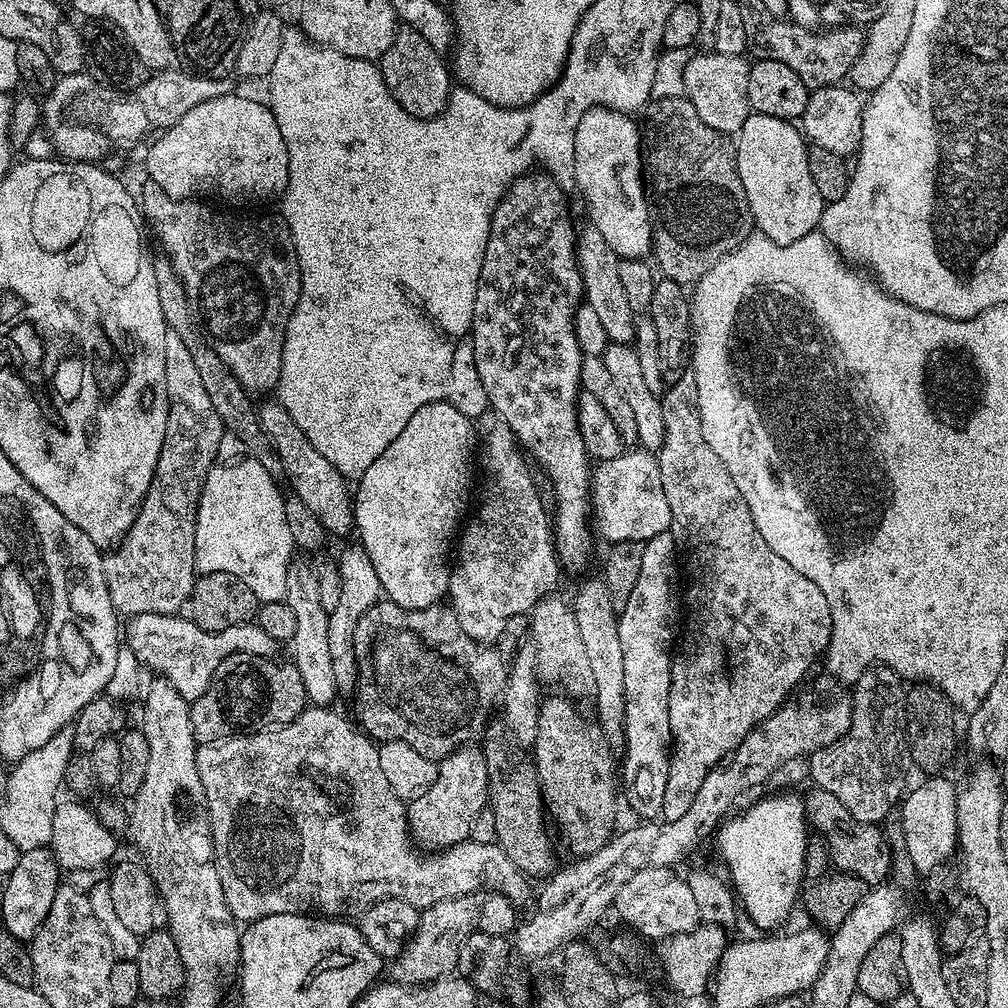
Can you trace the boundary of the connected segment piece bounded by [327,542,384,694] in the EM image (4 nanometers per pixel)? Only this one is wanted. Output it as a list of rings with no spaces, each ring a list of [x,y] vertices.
[[[358,542],[344,545],[336,556],[339,570],[339,598],[334,610],[329,613],[327,634],[329,635],[330,658],[337,691],[353,693],[357,680],[357,656],[354,650],[353,636],[362,614],[383,599],[383,588],[378,579],[377,571],[369,556]]]

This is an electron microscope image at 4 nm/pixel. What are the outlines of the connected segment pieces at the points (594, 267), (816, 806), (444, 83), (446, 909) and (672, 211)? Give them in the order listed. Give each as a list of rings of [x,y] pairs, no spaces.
[[[588,226],[585,232],[579,233],[576,241],[576,265],[580,267],[580,277],[584,283],[583,299],[590,310],[598,314],[598,319],[602,322],[602,328],[605,330],[607,339],[613,344],[632,344],[636,338],[636,317],[637,313],[630,310],[630,302],[626,299],[626,293],[618,275],[618,266],[621,257],[616,255],[610,243],[609,237],[598,234],[594,226]]]
[[[818,787],[811,789],[809,796],[803,797],[804,814],[813,833],[824,837],[828,848],[828,856],[841,872],[849,872],[851,876],[862,878],[866,886],[879,886],[889,879],[893,871],[894,852],[885,833],[875,824],[858,822],[834,794]]]
[[[407,26],[401,27],[390,50],[386,50],[386,54],[380,57],[378,67],[390,94],[408,112],[435,114],[444,111],[450,91],[450,68],[445,57],[434,51],[430,42],[422,38],[422,34]]]
[[[472,894],[446,898],[423,909],[415,934],[402,954],[391,961],[391,979],[401,984],[419,986],[453,975],[457,971],[456,963],[462,959],[462,942],[477,931],[479,919],[480,905]]]
[[[684,96],[653,99],[647,112],[652,129],[646,132],[646,168],[654,197],[651,255],[667,279],[692,286],[718,258],[754,232],[746,190],[738,178],[736,149],[725,133],[706,127]]]

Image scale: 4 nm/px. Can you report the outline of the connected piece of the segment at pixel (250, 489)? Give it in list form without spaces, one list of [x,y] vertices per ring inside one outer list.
[[[251,458],[242,459],[240,472],[229,463],[224,468],[213,467],[210,478],[204,482],[204,492],[196,504],[196,533],[194,534],[194,550],[196,551],[197,573],[225,572],[234,574],[234,578],[242,578],[250,590],[254,590],[260,604],[284,600],[286,594],[286,570],[294,559],[292,535],[286,526],[284,513],[285,497],[280,496],[278,481],[266,472],[265,467]]]

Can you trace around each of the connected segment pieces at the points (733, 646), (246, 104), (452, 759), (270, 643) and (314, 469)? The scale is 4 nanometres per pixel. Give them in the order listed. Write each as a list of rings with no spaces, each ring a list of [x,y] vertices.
[[[684,374],[669,383],[660,396],[660,405],[666,426],[658,453],[662,490],[666,490],[666,502],[670,505],[670,531],[682,553],[682,572],[685,577],[688,575],[688,593],[685,591],[682,596],[683,603],[688,603],[688,617],[685,615],[682,620],[684,637],[679,637],[670,674],[672,750],[663,815],[675,818],[690,810],[694,794],[698,794],[709,772],[731,756],[750,729],[780,709],[797,691],[796,683],[811,670],[812,663],[827,653],[832,619],[826,594],[810,578],[798,574],[786,558],[778,558],[762,534],[756,532],[742,490],[734,486],[734,478],[722,466],[722,458],[706,446],[695,378]]]
[[[229,94],[210,98],[210,102],[202,102],[199,106],[194,106],[194,110],[186,110],[186,114],[178,122],[165,129],[161,136],[146,154],[146,170],[151,183],[156,184],[166,194],[170,194],[176,200],[193,199],[203,196],[208,192],[220,192],[228,196],[241,196],[244,200],[268,200],[271,196],[279,197],[283,193],[284,187],[288,184],[288,151],[286,150],[286,138],[282,138],[282,130],[278,130],[278,122],[274,118],[271,108],[267,103],[251,100],[248,96],[236,96]]]
[[[461,746],[439,761],[430,790],[407,805],[408,834],[421,849],[443,850],[469,839],[478,812],[489,803],[488,767],[483,751],[468,747]]]
[[[138,614],[131,617],[127,624],[127,648],[136,655],[136,659],[147,671],[149,668],[150,671],[156,672],[152,674],[159,674],[168,680],[170,686],[174,686],[174,690],[178,690],[178,694],[182,694],[182,698],[189,702],[198,699],[208,689],[213,674],[226,657],[233,656],[236,652],[269,658],[277,655],[278,641],[270,638],[270,634],[266,634],[266,630],[262,630],[255,622],[207,632],[184,614]]]
[[[278,402],[271,403],[259,405],[259,418],[262,430],[269,435],[274,450],[282,460],[287,483],[292,483],[292,488],[296,491],[293,492],[295,499],[300,500],[302,506],[306,506],[306,510],[310,510],[310,514],[314,514],[314,518],[318,518],[318,522],[322,522],[324,529],[333,537],[351,533],[354,528],[354,496],[349,481],[333,464],[326,462],[318,450],[314,450],[288,411]]]

